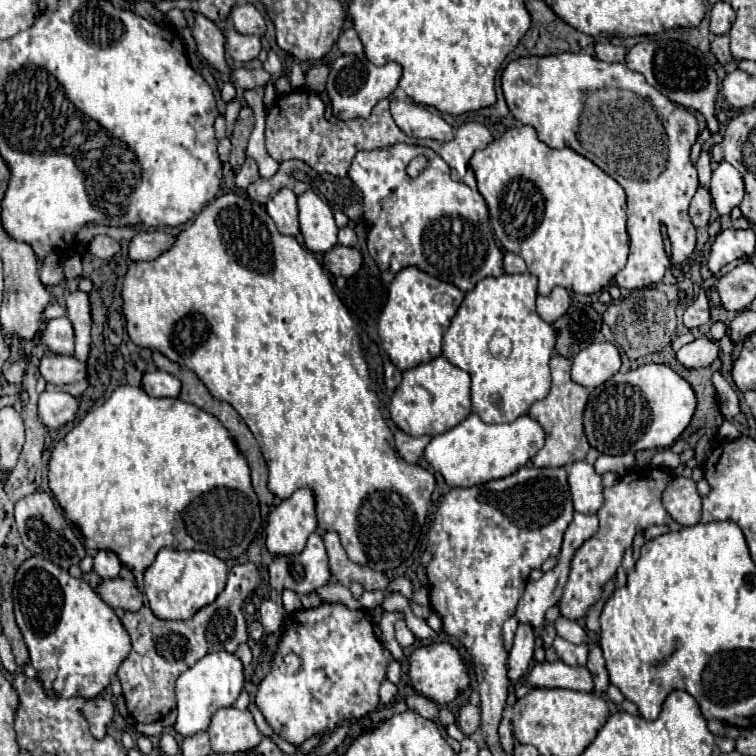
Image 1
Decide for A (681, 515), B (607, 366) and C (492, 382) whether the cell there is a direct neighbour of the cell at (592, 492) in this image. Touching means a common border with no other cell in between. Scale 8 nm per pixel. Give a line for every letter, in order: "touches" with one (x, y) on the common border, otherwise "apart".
A: apart
B: apart
C: apart

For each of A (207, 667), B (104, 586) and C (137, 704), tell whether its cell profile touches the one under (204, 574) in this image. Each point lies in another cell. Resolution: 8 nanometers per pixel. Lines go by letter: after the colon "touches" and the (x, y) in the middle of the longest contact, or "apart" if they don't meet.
A: apart
B: touches (143, 593)
C: touches (196, 612)

